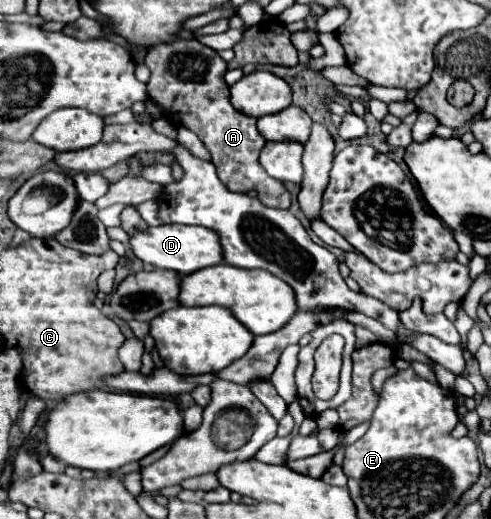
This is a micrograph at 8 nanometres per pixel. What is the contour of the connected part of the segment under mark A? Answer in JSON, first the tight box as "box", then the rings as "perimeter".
{"box":[146,40,290,208],"perimeter":[[[176,40],[162,44],[146,54],[146,66],[150,68],[148,94],[154,102],[164,106],[166,118],[176,126],[186,126],[196,132],[202,144],[212,156],[212,164],[218,170],[218,178],[232,192],[256,190],[258,200],[272,208],[290,208],[290,192],[284,184],[266,174],[258,156],[266,140],[256,130],[256,120],[234,110],[230,104],[230,90],[224,82],[226,62],[216,50],[194,40]]]}

